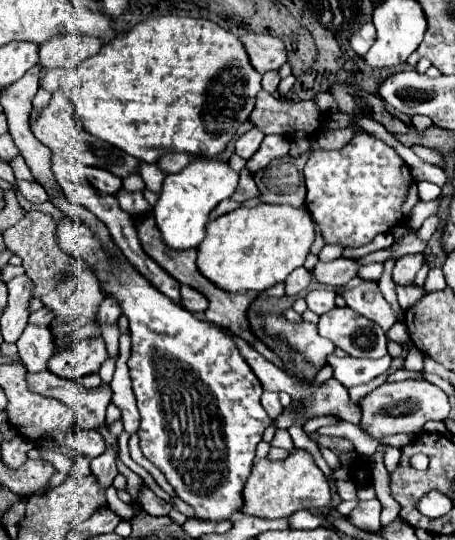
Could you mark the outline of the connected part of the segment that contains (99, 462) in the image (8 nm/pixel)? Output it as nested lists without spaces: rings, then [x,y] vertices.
[[[106,449],[104,455],[92,459],[92,475],[96,477],[98,485],[102,485],[104,489],[108,489],[112,485],[112,479],[118,475],[118,469],[116,469],[116,457],[114,457],[114,451],[112,449]]]

